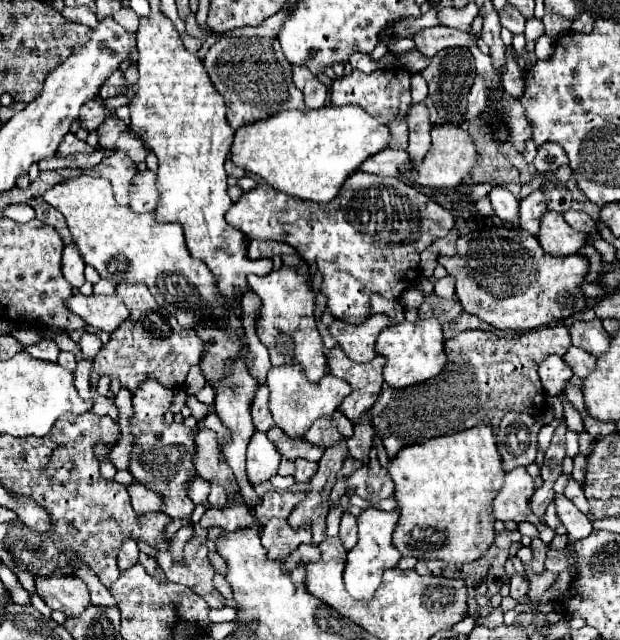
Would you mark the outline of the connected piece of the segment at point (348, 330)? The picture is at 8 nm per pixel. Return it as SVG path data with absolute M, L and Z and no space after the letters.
M374 313L370 317L366 317L362 323L352 325L352 323L342 323L342 321L334 321L330 325L330 333L332 337L338 341L338 345L348 353L348 357L356 363L368 363L376 351L374 351L374 343L376 343L376 335L386 329L390 325L390 317L384 313Z

